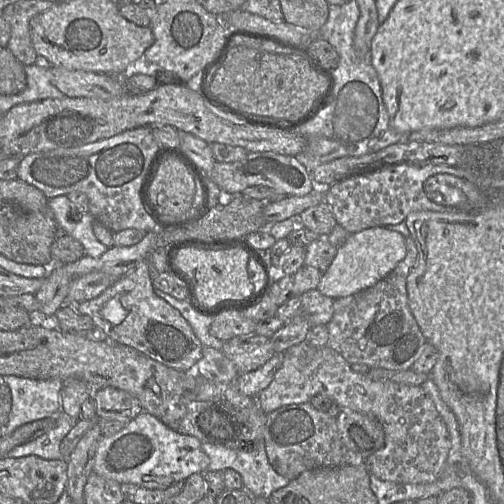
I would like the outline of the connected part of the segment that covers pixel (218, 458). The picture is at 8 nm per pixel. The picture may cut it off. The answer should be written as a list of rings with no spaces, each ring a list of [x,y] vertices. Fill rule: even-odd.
[[[263,441],[243,449],[230,449],[210,443],[202,443],[201,448],[210,458],[208,471],[236,471],[243,480],[243,489],[252,497],[264,497],[268,499],[274,491],[289,484],[290,480],[279,475],[269,463]]]

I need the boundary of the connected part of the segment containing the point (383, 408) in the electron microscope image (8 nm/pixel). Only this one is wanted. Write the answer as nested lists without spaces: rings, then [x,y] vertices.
[[[329,346],[320,347],[309,364],[302,364],[294,356],[285,356],[281,368],[270,385],[256,397],[261,410],[268,414],[290,404],[308,403],[312,397],[322,395],[335,401],[342,410],[361,412],[375,417],[385,432],[384,446],[365,459],[368,472],[380,480],[398,484],[423,484],[434,482],[440,475],[451,448],[448,428],[438,413],[431,397],[421,386],[407,385],[390,380],[373,380],[356,372],[350,364]]]

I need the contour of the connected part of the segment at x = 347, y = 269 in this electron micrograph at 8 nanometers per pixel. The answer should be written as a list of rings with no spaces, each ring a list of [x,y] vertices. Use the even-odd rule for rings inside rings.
[[[372,227],[350,234],[323,273],[317,289],[336,300],[367,289],[385,278],[406,256],[405,237],[386,227]]]

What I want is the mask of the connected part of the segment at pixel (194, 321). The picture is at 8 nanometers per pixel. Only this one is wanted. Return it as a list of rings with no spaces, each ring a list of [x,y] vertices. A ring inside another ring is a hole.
[[[153,286],[156,296],[165,300],[169,305],[177,309],[183,318],[190,324],[193,332],[205,347],[211,347],[218,350],[222,349],[224,342],[210,334],[210,326],[214,317],[205,316],[196,312],[187,300],[178,300],[169,294]]]

